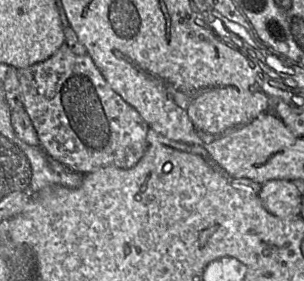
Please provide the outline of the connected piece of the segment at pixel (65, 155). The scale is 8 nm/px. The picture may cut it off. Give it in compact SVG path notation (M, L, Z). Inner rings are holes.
M63 43L48 59L19 71L24 109L42 150L82 175L105 167L130 169L149 144L149 125L105 80L88 55L75 55Z

